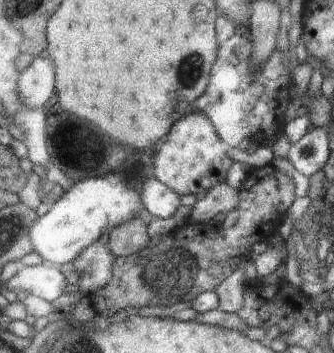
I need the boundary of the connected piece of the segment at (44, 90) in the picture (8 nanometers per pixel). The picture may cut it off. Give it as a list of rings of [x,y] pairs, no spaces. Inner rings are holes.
[[[37,57],[27,69],[22,71],[21,89],[23,95],[31,99],[33,105],[45,107],[55,91],[55,63],[49,57]]]

